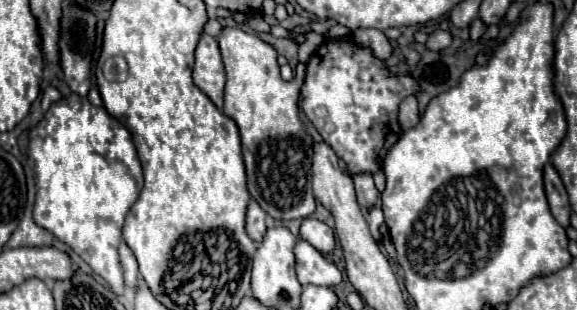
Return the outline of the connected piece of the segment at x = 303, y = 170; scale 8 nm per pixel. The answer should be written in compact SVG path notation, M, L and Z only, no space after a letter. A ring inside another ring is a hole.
M223 27L217 41L223 55L225 71L227 71L223 113L229 115L239 127L243 161L247 169L247 185L249 185L251 197L263 207L265 213L269 213L277 221L311 217L315 211L315 197L311 189L311 161L313 161L315 141L299 115L300 89L305 78L306 65L298 62L293 80L283 81L279 75L277 51L269 43L259 39L255 33L239 27Z

